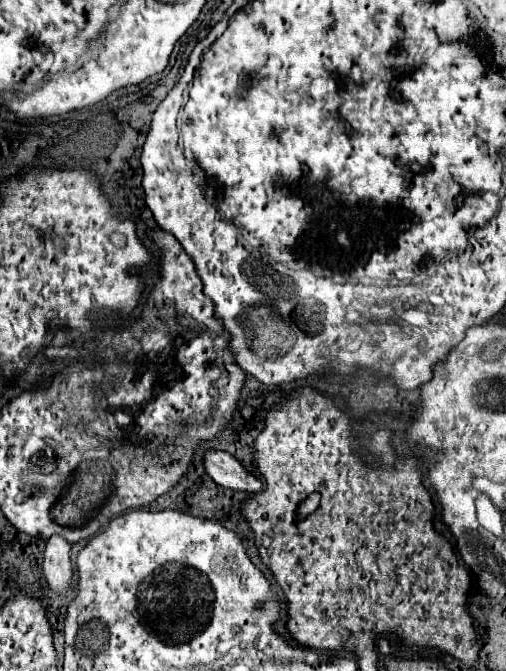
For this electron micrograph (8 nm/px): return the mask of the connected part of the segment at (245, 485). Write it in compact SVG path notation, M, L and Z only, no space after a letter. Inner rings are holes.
M207 450L203 454L205 472L223 488L231 490L245 490L245 492L259 492L261 482L247 474L247 470L225 450Z

